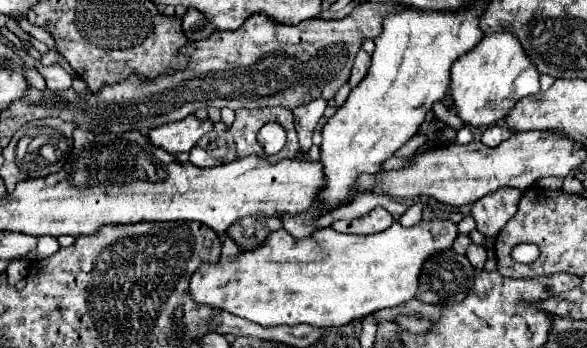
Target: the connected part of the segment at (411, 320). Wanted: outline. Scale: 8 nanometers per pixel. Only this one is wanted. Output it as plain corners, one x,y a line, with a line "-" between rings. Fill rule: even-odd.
396,316
392,320
394,324
398,324
400,328
406,328
410,332
428,332
432,328
432,320
420,320
420,318
414,318
414,316

